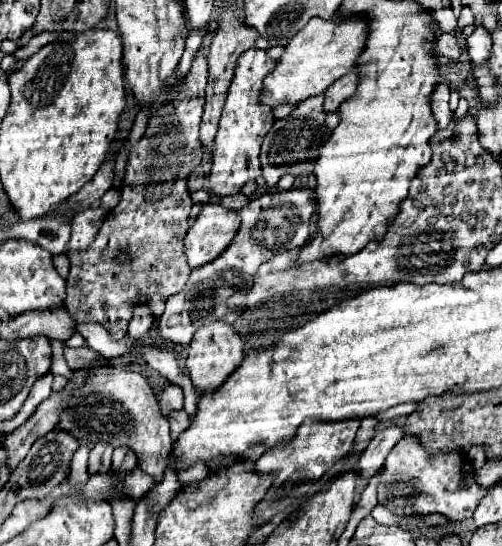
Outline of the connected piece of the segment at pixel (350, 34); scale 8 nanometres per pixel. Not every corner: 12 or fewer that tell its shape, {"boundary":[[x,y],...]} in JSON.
{"boundary":[[311,19],[259,103],[297,105],[357,65],[367,23]]}

